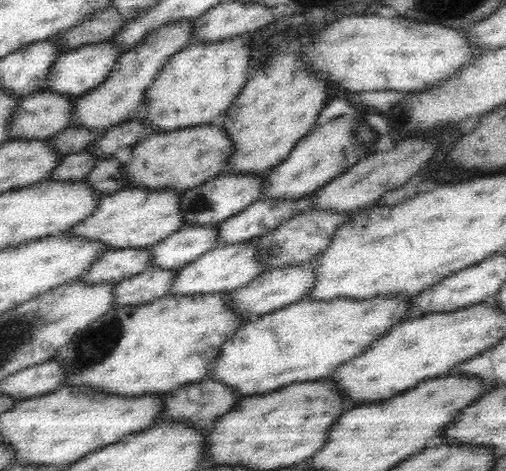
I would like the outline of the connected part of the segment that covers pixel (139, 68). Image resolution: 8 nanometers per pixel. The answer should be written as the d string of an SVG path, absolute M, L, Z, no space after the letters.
M192 19L179 20L152 31L131 51L124 52L118 58L119 62L115 70L98 88L94 88L76 99L76 116L71 118L68 126L86 127L104 132L134 118L142 110L146 92L168 63L168 58L192 44L189 42L190 37L192 37Z

